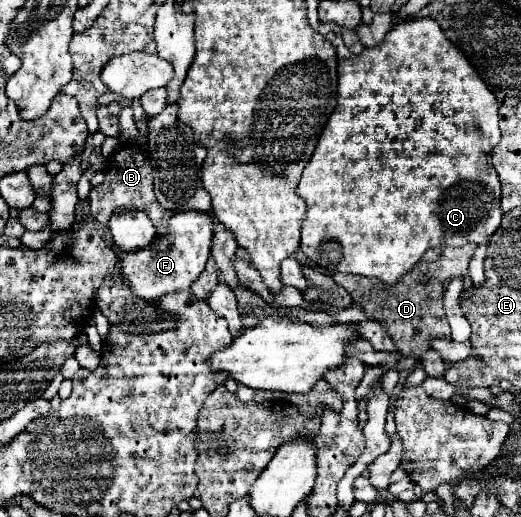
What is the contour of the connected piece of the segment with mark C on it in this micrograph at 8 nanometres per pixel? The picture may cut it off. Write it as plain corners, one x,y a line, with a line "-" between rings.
431,18
407,19
405,23
397,23
391,27
391,31
385,35
385,39
377,47
363,49
361,55
353,55
343,39
341,29
335,31
333,47
337,51
337,73
339,73
339,89
337,89
337,107
331,113
317,149
307,163
303,177
297,185
297,195
305,199
307,213
301,221
301,251
313,261
315,267
323,269
327,275
339,273
353,273
363,277
375,277
381,279
387,285
393,285
399,279
417,265
417,261
423,257
423,253
429,247
449,245
449,247
461,247
465,243
487,243
493,231
501,223
501,183
499,177
491,165
491,151
499,143
499,113
497,113
497,99
481,81
479,73
473,69
473,65
467,61
467,57
443,35
439,23

